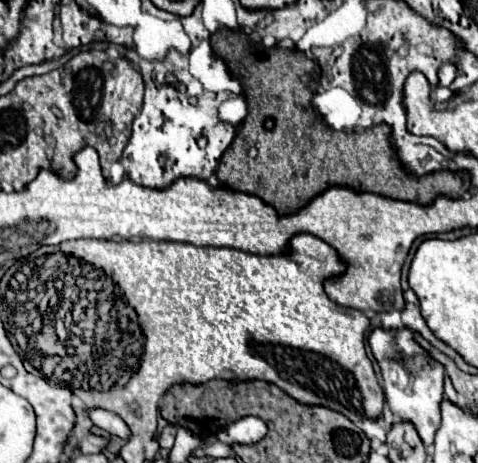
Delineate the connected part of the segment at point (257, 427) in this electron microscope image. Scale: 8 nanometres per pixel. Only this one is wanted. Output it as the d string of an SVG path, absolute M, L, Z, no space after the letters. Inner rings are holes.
M245 416L227 428L217 432L217 438L229 446L233 444L257 444L267 436L267 424L261 418Z

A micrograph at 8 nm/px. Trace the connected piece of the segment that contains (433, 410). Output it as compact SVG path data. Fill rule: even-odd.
M375 328L368 336L371 352L381 368L385 380L385 396L395 416L401 420L411 420L425 444L433 442L433 436L441 424L439 404L443 400L443 372L445 368L435 362L413 338L409 328L387 330ZM397 354L397 356L395 356Z

